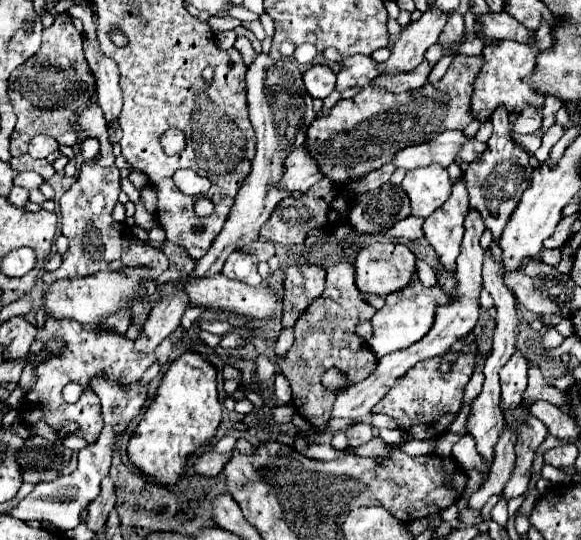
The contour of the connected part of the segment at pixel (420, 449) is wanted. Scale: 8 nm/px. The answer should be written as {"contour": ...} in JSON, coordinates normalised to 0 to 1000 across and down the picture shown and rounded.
{"contour":[[[702,817],[699,824],[692,824],[692,835],[699,835],[702,843],[737,843],[747,835],[747,820],[750,817]]]}

